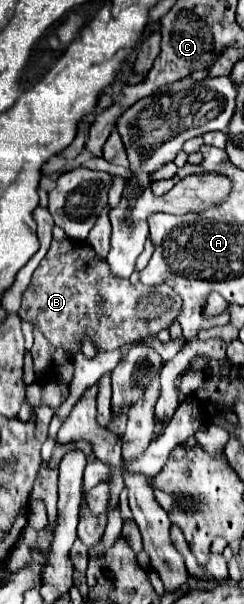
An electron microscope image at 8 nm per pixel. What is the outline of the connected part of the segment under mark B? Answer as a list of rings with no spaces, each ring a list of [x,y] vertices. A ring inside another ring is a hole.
[[[66,239],[66,243],[62,245],[52,245],[50,251],[46,253],[46,257],[42,259],[42,263],[38,265],[38,269],[32,275],[32,283],[30,287],[24,291],[22,297],[22,307],[20,307],[20,317],[32,325],[38,325],[42,329],[42,333],[48,337],[48,341],[54,347],[64,347],[68,349],[68,355],[72,357],[76,353],[74,343],[88,333],[94,341],[94,345],[102,351],[114,351],[126,343],[134,343],[140,337],[148,337],[148,335],[156,335],[162,329],[168,329],[174,321],[178,321],[180,313],[182,313],[182,299],[180,295],[170,287],[170,285],[152,285],[146,287],[142,283],[132,285],[128,279],[118,279],[110,275],[110,269],[104,261],[96,259],[92,247],[86,241],[70,241]],[[102,301],[102,309],[98,309],[96,305]]]

